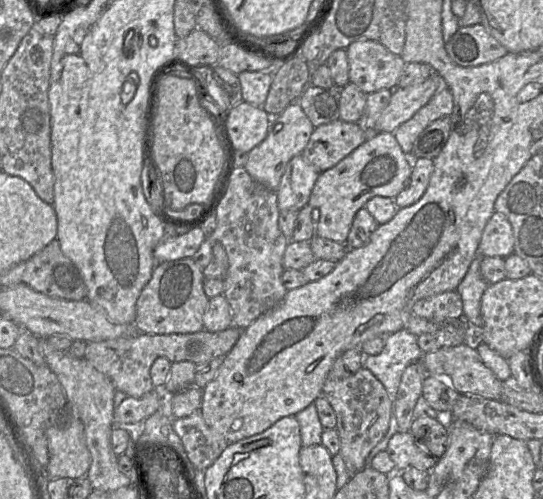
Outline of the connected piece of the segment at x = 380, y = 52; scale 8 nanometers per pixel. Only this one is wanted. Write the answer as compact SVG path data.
M360 40L346 48L349 82L364 94L394 90L406 63L399 55L372 40Z

